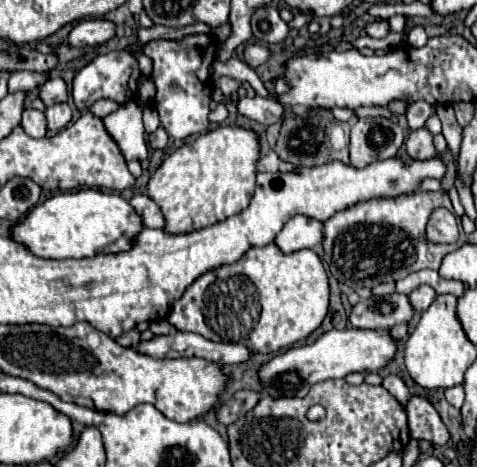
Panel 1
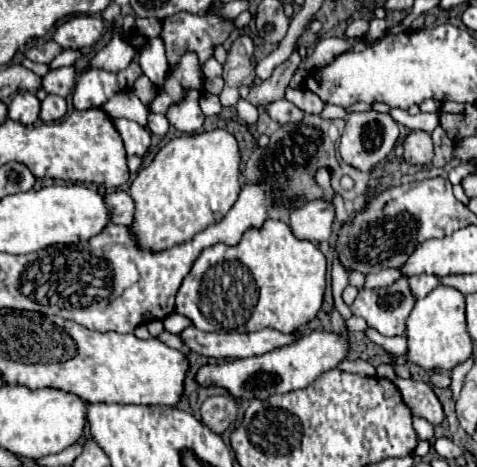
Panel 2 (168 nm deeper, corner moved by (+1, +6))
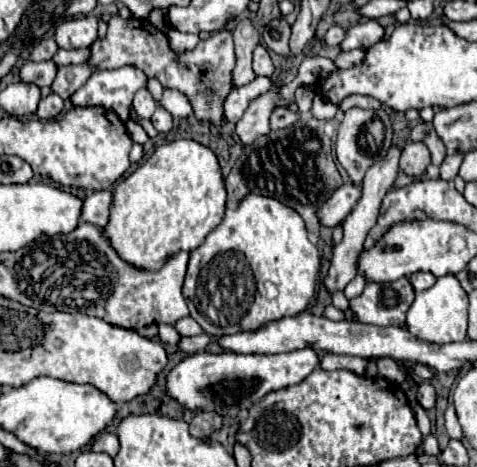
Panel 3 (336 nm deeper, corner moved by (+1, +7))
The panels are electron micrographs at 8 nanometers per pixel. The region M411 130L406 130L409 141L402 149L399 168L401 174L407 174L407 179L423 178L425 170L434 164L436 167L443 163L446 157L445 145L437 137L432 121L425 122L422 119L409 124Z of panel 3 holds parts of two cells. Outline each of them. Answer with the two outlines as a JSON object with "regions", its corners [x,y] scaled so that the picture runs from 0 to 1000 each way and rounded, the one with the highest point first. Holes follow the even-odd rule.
{"regions":[[[[878,255],[872,263],[857,266],[855,272],[862,274],[857,281],[851,278],[857,304],[887,304],[904,328],[906,351],[914,358],[922,355],[935,336],[935,321],[929,302],[916,293],[906,259],[891,261]]],[[[853,304],[843,319],[836,360],[841,373],[853,373],[853,383],[887,381],[891,364],[906,351],[904,328],[887,304]]]]}

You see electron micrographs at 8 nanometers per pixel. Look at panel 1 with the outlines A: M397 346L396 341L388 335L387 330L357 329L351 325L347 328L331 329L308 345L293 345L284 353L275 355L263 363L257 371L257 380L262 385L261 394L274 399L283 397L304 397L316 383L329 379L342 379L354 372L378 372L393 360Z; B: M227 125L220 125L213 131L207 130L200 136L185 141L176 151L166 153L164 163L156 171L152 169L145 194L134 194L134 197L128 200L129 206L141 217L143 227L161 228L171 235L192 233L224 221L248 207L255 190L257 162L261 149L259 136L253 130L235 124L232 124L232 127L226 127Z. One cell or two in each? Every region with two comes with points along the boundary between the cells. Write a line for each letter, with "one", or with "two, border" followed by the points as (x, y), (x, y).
A: one
B: two, border (144, 194), (158, 207), (163, 217), (161, 228)

